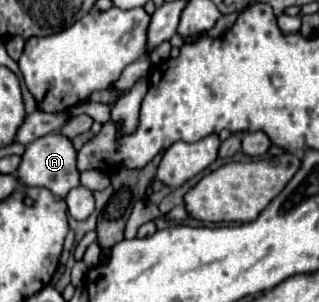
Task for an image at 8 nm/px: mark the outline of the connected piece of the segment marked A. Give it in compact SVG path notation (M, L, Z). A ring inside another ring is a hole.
M49 133L33 143L27 145L25 153L21 155L21 163L17 169L17 181L27 187L47 187L57 199L63 199L73 187L79 185L79 171L77 171L77 153L67 137L61 133Z

